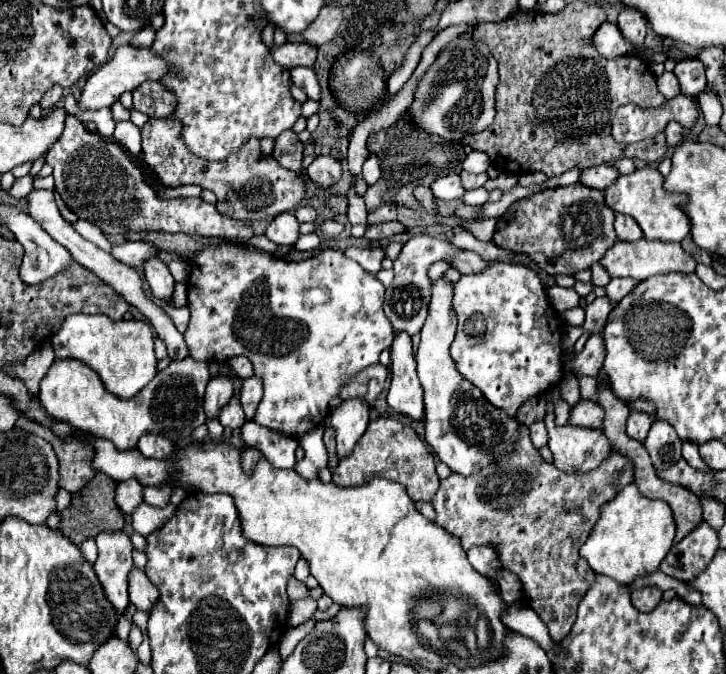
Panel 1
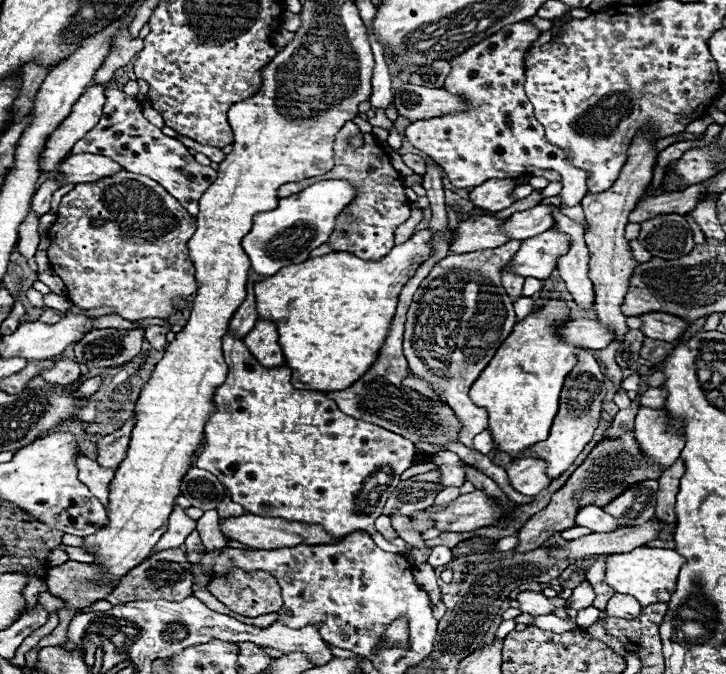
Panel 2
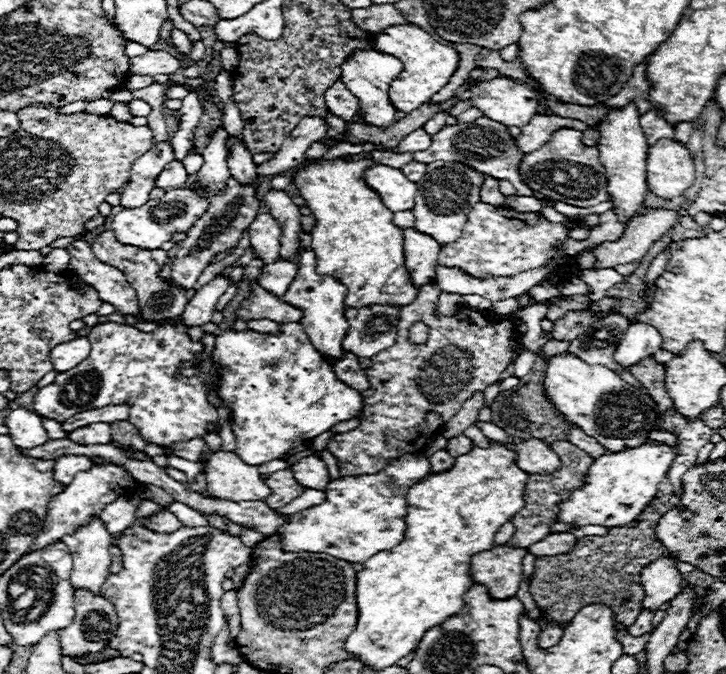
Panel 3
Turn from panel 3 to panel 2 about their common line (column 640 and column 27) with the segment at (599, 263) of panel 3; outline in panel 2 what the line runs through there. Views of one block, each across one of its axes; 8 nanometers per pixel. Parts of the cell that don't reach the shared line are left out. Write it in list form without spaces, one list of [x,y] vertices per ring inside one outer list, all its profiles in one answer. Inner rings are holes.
[[[30,210],[28,216],[24,218],[24,222],[20,224],[20,230],[18,230],[18,250],[26,258],[34,258],[34,254],[38,250],[38,242],[40,242],[38,224],[40,224],[40,214],[36,214],[34,210]]]

